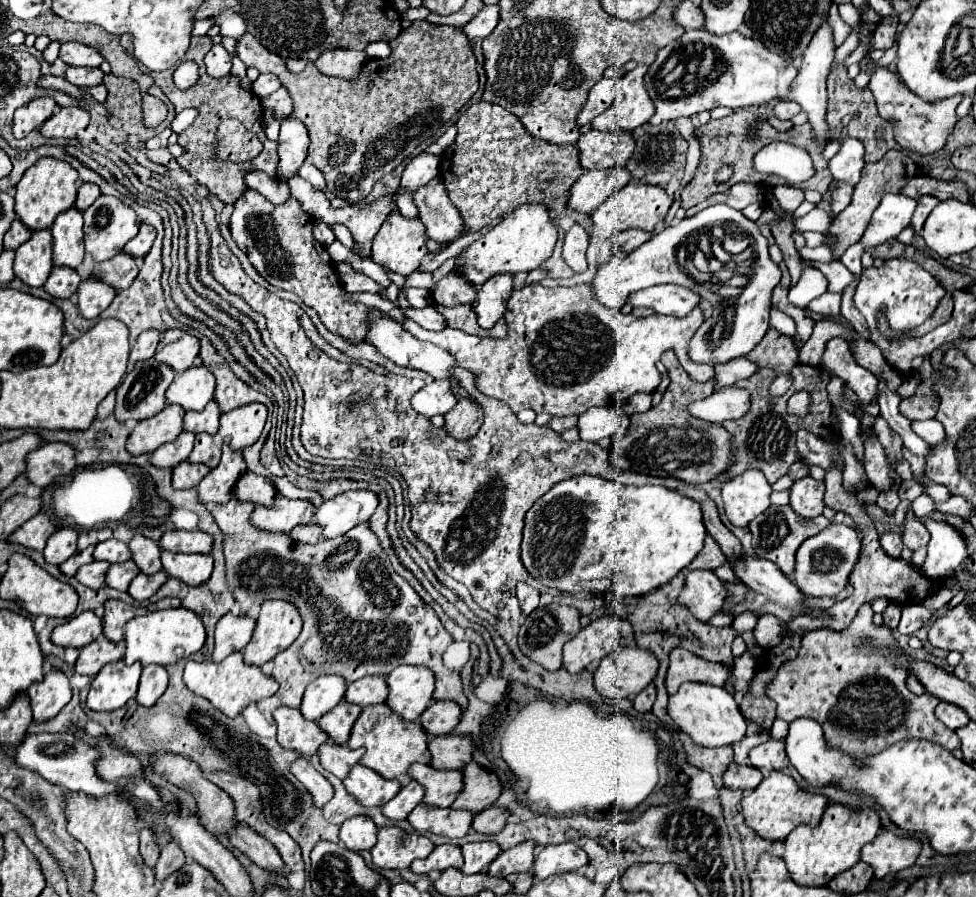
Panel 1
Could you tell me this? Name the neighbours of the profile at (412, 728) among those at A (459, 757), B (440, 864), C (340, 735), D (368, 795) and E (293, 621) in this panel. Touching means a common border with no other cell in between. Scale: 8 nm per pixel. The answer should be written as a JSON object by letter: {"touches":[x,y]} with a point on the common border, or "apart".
{"A":{"touches":[428,751]},"B":"apart","C":{"touches":[353,726]},"D":{"touches":[378,774]},"E":"apart"}

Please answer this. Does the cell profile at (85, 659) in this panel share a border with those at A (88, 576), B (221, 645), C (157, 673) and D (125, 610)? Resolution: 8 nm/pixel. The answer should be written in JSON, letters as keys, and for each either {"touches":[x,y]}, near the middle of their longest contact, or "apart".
{"A":"apart","B":"apart","C":"apart","D":{"touches":[110,639]}}

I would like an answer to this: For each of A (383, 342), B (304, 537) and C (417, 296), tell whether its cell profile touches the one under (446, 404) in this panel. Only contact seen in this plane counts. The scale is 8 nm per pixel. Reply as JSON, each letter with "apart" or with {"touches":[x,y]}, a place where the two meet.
{"A":{"touches":[450,385]},"B":"apart","C":"apart"}

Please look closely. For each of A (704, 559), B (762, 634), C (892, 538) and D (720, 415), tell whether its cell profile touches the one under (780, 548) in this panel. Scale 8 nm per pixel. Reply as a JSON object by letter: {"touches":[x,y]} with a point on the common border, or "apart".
{"A":"apart","B":"apart","C":"apart","D":"apart"}

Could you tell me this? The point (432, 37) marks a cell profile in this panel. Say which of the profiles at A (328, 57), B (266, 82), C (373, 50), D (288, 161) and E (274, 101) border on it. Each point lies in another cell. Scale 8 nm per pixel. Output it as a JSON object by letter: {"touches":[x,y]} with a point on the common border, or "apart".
{"A":{"touches":[336,76]},"B":{"touches":[275,74]},"C":{"touches":[385,57]},"D":{"touches":[307,133]},"E":{"touches":[290,97]}}

